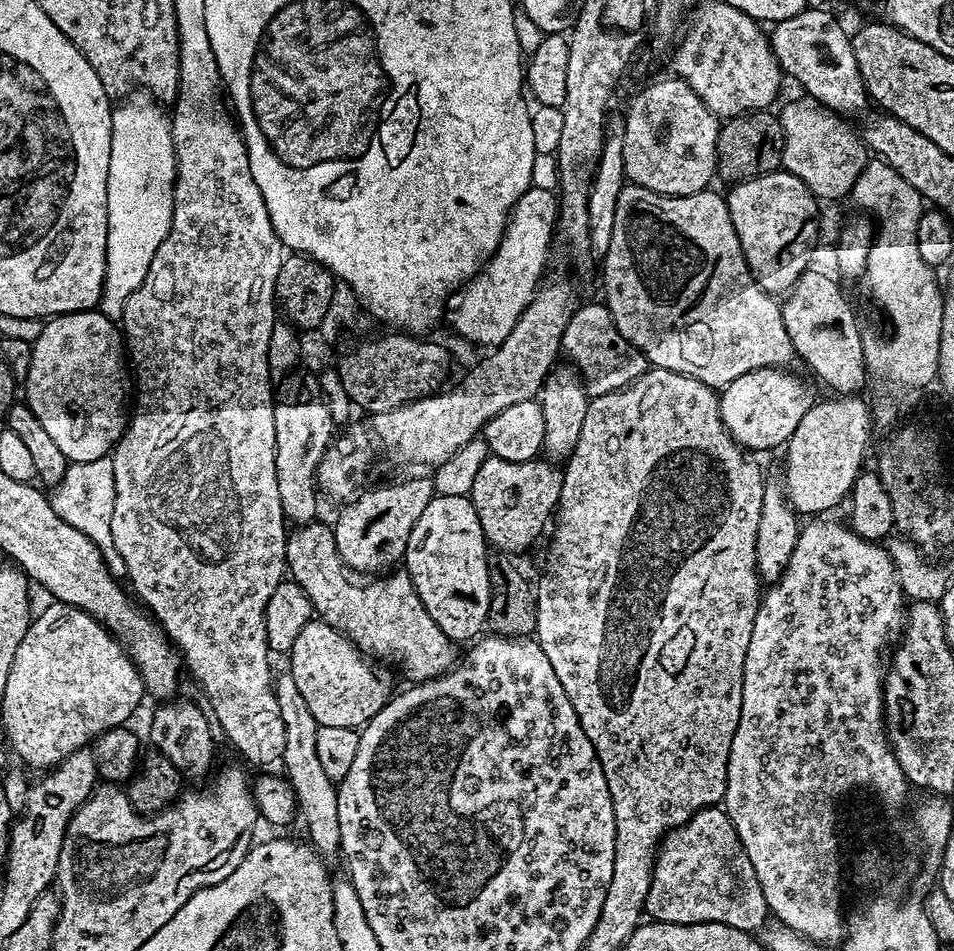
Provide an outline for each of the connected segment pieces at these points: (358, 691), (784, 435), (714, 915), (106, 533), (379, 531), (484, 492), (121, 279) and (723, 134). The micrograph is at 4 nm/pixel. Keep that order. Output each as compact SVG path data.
M313 618L306 626L302 626L302 634L298 634L298 638L294 638L290 659L292 659L290 673L294 682L298 684L298 689L310 708L310 713L313 714L321 728L342 726L357 730L363 729L364 725L374 718L374 714L378 714L378 710L382 710L382 706L386 706L394 695L391 674L384 668L375 672L368 665L371 663L366 659L364 653L343 632L334 630L334 626L330 626L319 618Z
M759 368L742 374L742 378L734 378L719 397L724 429L741 448L753 448L756 452L787 445L794 430L798 430L798 422L806 418L806 410L814 403L811 386L784 368Z
M723 807L698 810L698 814L694 814L681 828L672 829L661 839L652 866L652 881L646 894L644 910L653 921L661 924L718 922L753 934L759 933L769 923L770 913L758 882L758 874Z
M107 455L95 459L94 462L71 463L62 482L53 489L50 499L55 513L94 541L100 548L108 569L120 578L126 574L125 563L118 553L118 548L114 546L114 538L110 533L111 519L114 516L114 497L114 466L112 458Z
M431 479L400 480L397 484L368 488L357 500L350 501L341 510L332 528L336 549L345 569L353 573L372 572L368 574L384 574L395 569L404 559L414 522L422 518L422 510L426 510L433 495L434 484Z
M489 455L488 460L482 462L478 474L474 474L474 486L470 493L485 541L500 554L526 551L543 534L544 527L545 532L549 527L556 506L560 503L563 485L563 471L547 459L506 462Z
M137 90L125 97L122 102L117 103L112 109L112 133L110 134L110 170L108 171L108 185L106 186L106 198L108 199L108 245L106 246L106 278L104 279L104 290L100 295L99 311L111 318L114 322L123 321L126 298L142 286L142 282L147 278L150 270L150 262L154 262L154 254L158 254L158 246L166 238L166 234L172 225L172 215L174 214L174 190L176 189L176 150L172 141L172 121L169 113L163 112L161 105L147 91Z
M757 110L727 117L720 125L716 143L716 171L719 179L739 182L777 171L783 162L784 141L783 126L775 111Z

